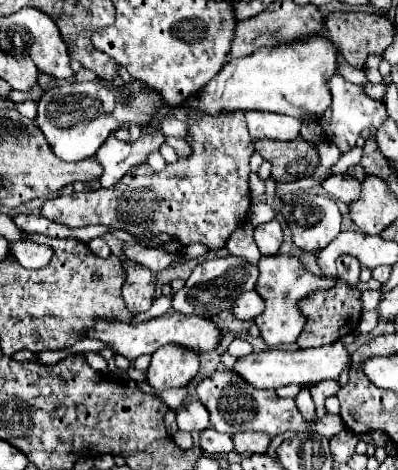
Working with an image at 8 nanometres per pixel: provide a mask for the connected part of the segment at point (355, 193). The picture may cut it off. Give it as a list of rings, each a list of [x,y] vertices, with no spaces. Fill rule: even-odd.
[[[347,173],[331,175],[329,179],[323,181],[323,189],[329,197],[335,197],[335,199],[347,203],[347,205],[357,201],[359,195],[361,195],[361,183]]]

